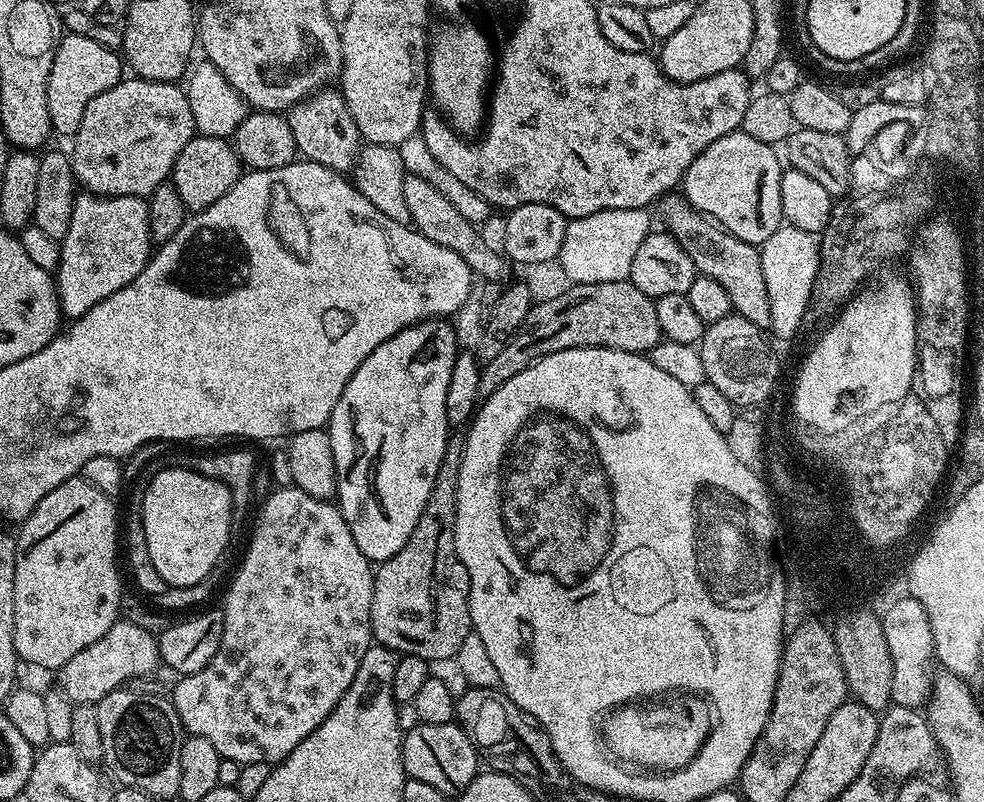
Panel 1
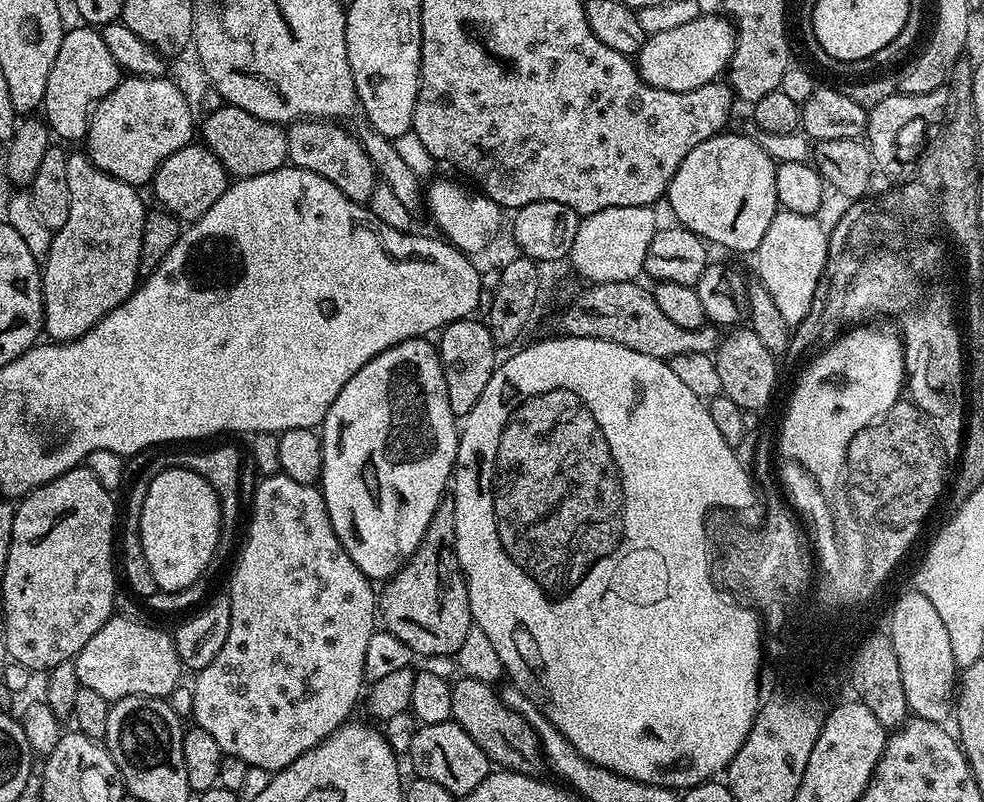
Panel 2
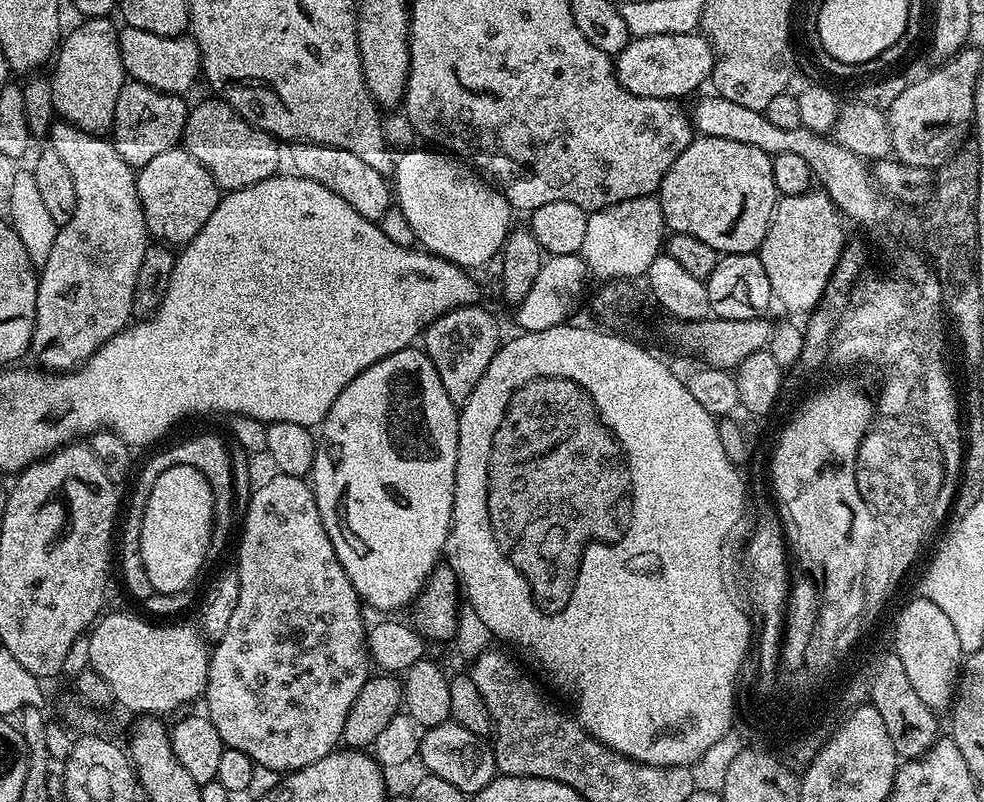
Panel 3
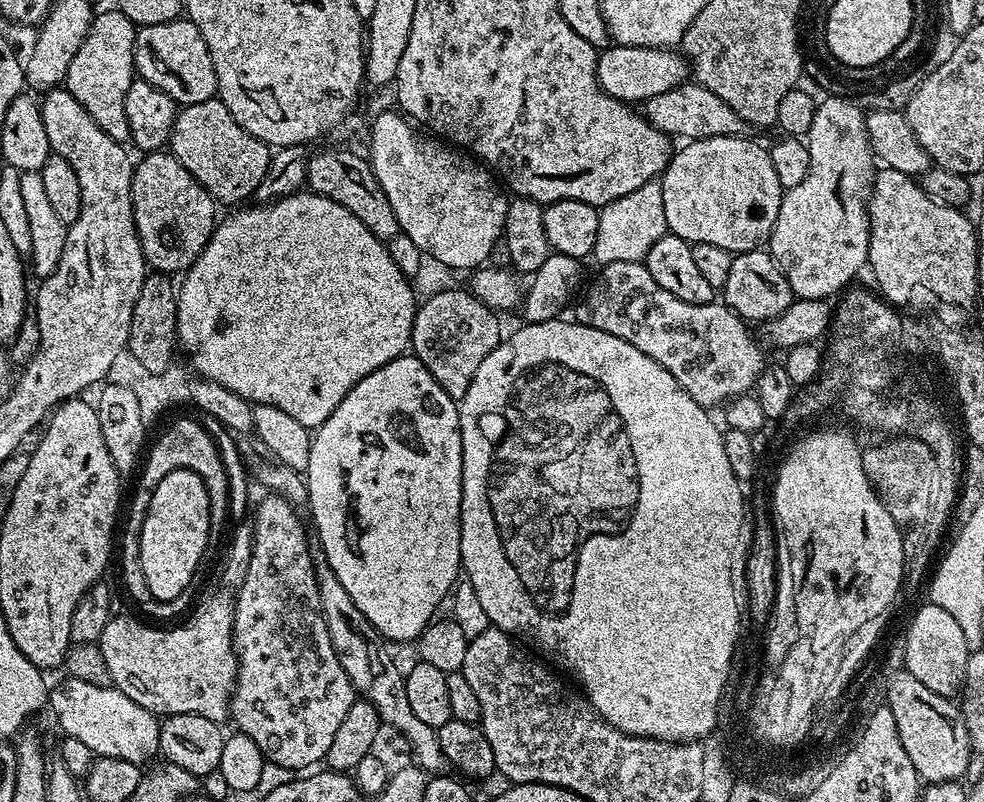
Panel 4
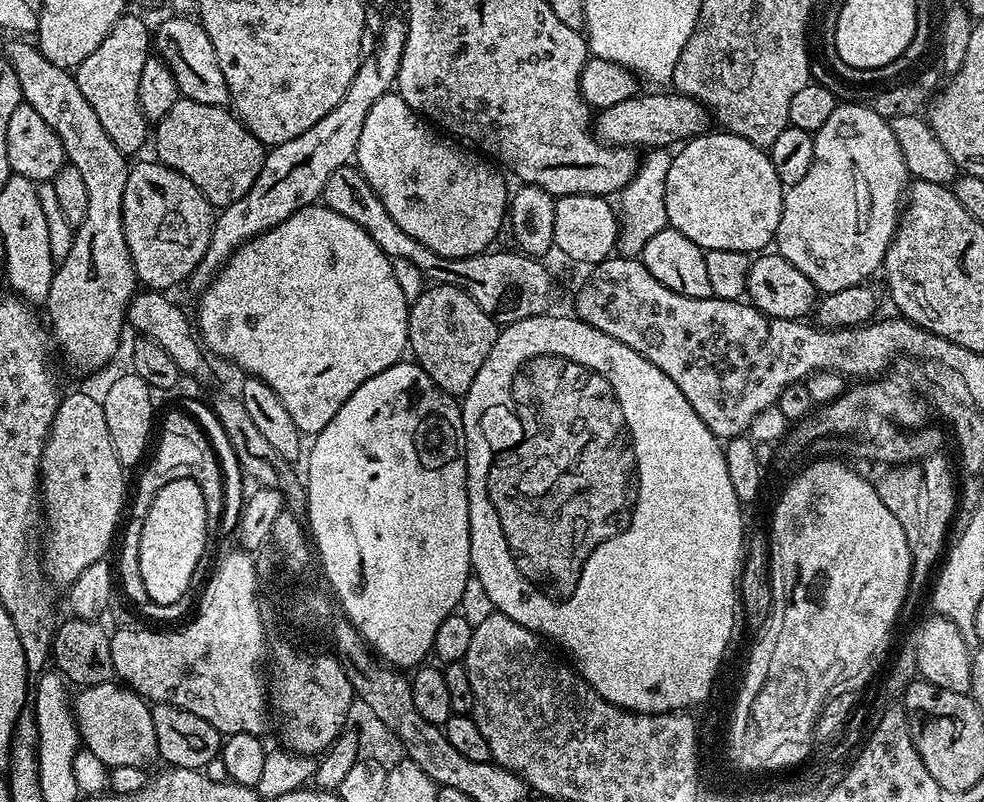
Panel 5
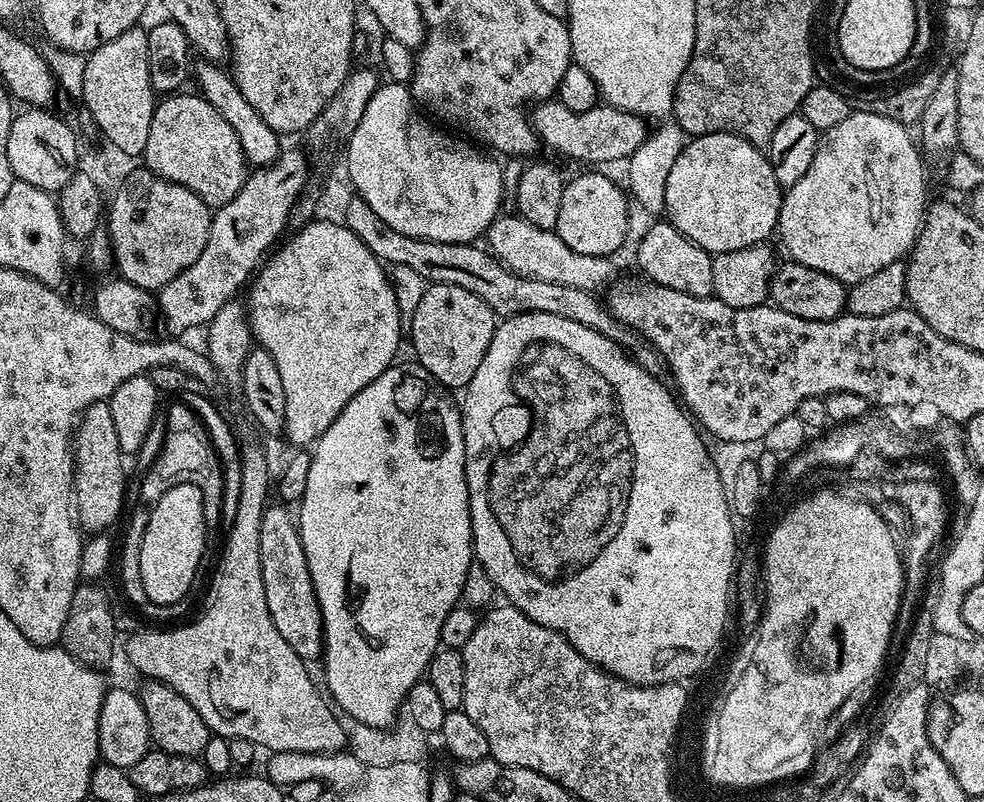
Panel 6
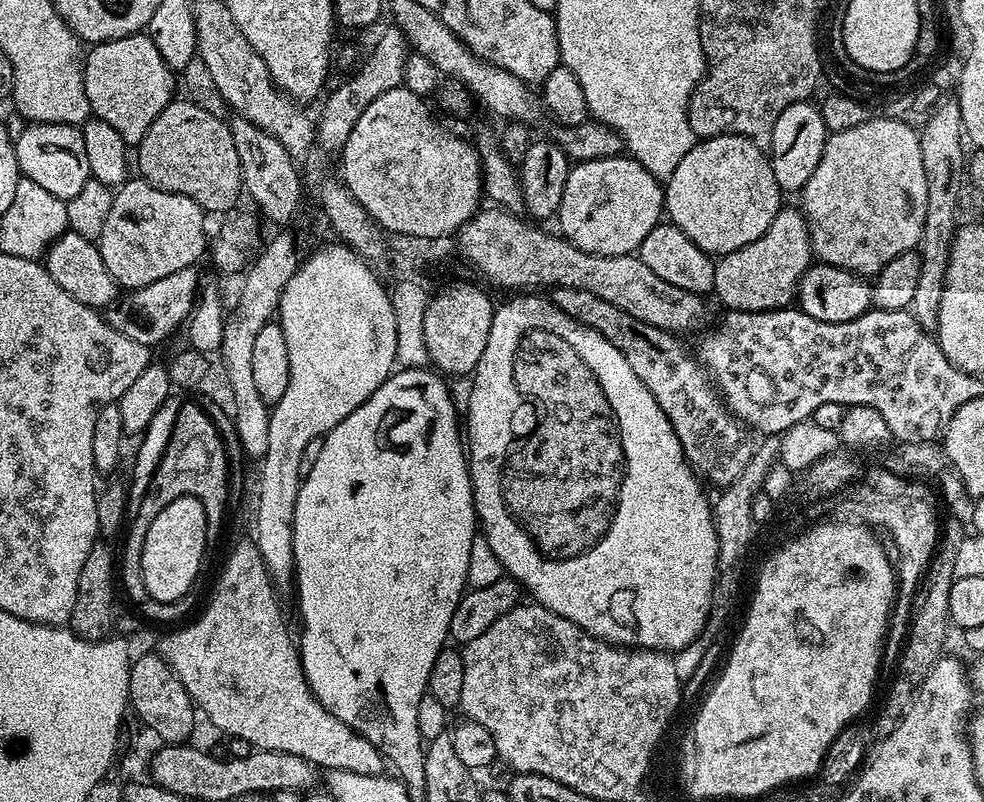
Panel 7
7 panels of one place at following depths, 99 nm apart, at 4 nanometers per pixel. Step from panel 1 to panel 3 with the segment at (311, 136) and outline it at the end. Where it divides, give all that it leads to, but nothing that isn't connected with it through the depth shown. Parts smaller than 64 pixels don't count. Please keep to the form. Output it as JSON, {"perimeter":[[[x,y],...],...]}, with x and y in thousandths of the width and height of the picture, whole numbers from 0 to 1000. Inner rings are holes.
{"perimeter":[[[312,177],[286,178],[283,216],[286,219],[323,227],[323,232],[331,237],[339,237],[339,242],[343,242],[348,252],[356,252],[356,257],[360,257],[360,262],[364,262],[364,267],[368,267],[368,272],[373,274],[385,277],[400,249],[392,221],[384,217],[384,212],[372,207],[372,202],[368,202],[368,197],[364,197],[361,192],[356,192],[356,187],[348,187],[339,182]]]}

